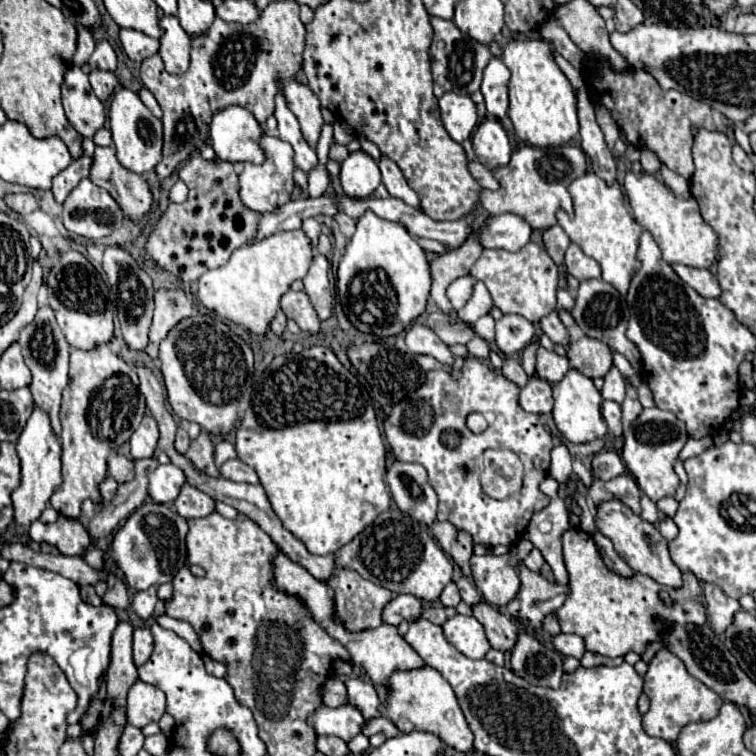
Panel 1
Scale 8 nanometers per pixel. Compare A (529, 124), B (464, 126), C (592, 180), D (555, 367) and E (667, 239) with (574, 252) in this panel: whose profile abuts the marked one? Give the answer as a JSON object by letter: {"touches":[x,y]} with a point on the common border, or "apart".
{"A":"apart","B":"apart","C":{"touches":[589,256]},"D":"apart","E":"apart"}

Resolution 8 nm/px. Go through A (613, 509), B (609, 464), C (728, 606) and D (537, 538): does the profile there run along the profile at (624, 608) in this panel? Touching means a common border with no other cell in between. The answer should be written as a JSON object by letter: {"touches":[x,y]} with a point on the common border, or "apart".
{"A":{"touches":[659,582]},"B":"apart","C":{"touches":[704,602]},"D":{"touches":[562,556]}}

